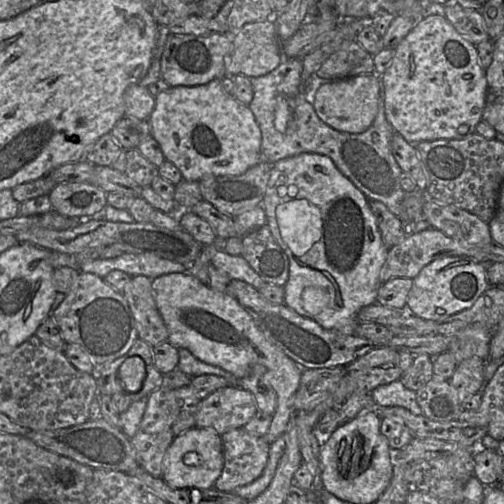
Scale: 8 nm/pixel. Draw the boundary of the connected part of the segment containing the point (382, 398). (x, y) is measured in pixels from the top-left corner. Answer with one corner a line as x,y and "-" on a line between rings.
400,379
378,386
371,394
375,408
397,406
409,410
416,416
423,414
416,400
416,392
406,388

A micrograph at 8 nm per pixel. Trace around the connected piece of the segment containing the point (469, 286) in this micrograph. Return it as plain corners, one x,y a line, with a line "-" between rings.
464,256
438,258
421,269
412,280
406,309
426,321
444,321
448,316
466,310
488,288
484,264

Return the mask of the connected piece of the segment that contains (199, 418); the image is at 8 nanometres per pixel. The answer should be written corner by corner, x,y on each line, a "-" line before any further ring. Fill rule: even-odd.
229,385
201,400
194,414
196,427
213,428
222,435
243,428
258,412
251,392

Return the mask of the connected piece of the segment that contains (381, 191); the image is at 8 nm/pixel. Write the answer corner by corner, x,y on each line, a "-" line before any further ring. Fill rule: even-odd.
282,52
281,63
271,72
257,77
249,77
253,87
253,99
248,105
253,112
260,128
262,159
274,163
283,158
301,153
318,153
328,156
337,169
359,189
368,200
375,200
385,205
388,210
398,217
403,224
407,223
407,216
403,208
405,191
402,190
399,177
403,171
396,163
391,151
391,138
394,130
386,120
384,112
384,90
379,77
379,101
377,115
370,127
362,133
352,134
337,131
324,123
316,114
310,97
310,90
302,81
303,58
289,58
-
293,113
293,124
288,126
289,116

